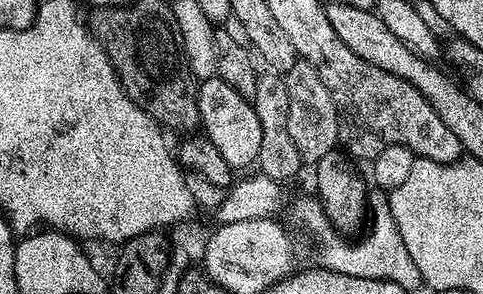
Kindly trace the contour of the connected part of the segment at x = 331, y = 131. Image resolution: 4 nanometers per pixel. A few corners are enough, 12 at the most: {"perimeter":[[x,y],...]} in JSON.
{"perimeter":[[307,61],[285,72],[303,164],[337,148],[338,105]]}

